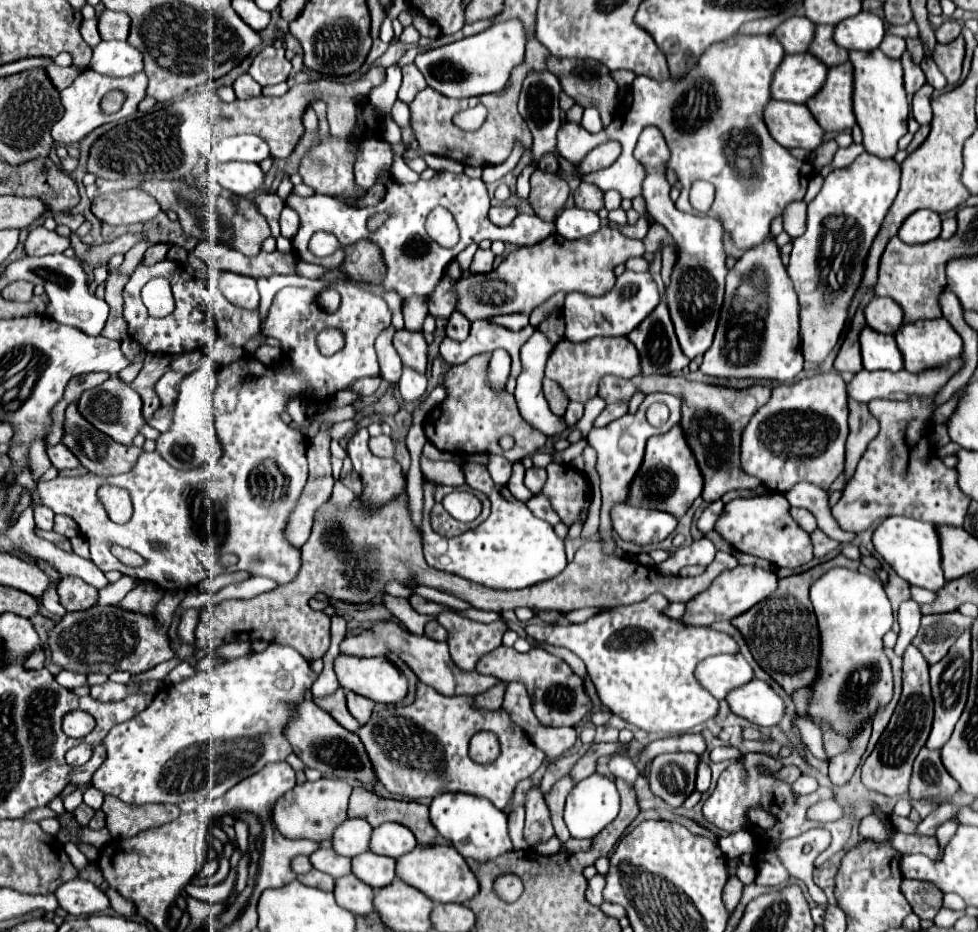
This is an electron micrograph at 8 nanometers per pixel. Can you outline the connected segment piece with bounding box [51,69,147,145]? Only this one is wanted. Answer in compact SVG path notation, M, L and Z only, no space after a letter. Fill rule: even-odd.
M85 69L83 73L79 73L79 77L67 89L61 91L61 103L65 107L65 115L51 129L53 141L61 143L61 145L73 145L73 143L79 143L81 139L85 139L93 129L97 129L105 123L118 123L125 117L131 117L137 111L139 101L145 97L145 89L147 89L147 75L145 73L137 73L137 75L131 75L131 77L107 77L107 75L99 75L91 69ZM111 89L125 91L127 99L125 99L121 111L117 111L113 115L103 115L101 109L99 109L99 101Z

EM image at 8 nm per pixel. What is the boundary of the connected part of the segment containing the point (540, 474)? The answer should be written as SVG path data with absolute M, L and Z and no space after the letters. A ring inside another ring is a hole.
M531 467L525 471L525 485L537 495L541 491L541 487L545 485L545 479L547 479L547 471L545 469L539 469L539 467Z

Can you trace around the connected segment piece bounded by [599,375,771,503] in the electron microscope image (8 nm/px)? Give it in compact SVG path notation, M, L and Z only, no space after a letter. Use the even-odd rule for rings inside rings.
M637 375L633 379L621 379L621 377L605 377L599 385L599 397L605 403L629 403L635 393L647 395L647 391L661 391L661 393L671 393L681 399L681 421L679 427L685 433L687 445L701 469L703 475L703 499L707 503L713 503L721 499L723 493L731 489L755 489L761 485L759 479L753 479L751 475L745 475L741 471L741 435L749 419L757 413L761 405L765 405L771 397L769 387L749 387L743 391L735 389L725 389L725 387L713 387L705 383L695 383L687 381L683 377L673 377L673 375Z

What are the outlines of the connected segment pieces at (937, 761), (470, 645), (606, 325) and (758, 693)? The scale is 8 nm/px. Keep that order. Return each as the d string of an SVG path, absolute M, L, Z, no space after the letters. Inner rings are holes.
M923 747L913 765L909 797L911 799L951 797L957 791L959 791L959 783L943 767L941 753L929 751L929 747Z
M441 611L435 619L449 631L449 651L457 667L473 671L477 661L489 651L501 645L501 637L507 631L505 621L493 621L489 625L461 617L455 611Z
M625 269L617 277L613 289L605 295L591 297L581 293L569 293L563 305L565 317L565 339L569 341L587 341L597 335L627 335L633 331L659 303L659 291L649 271L635 273Z
M753 679L739 689L733 689L727 697L733 713L759 725L773 727L785 717L785 701L773 691L773 687L761 679Z

